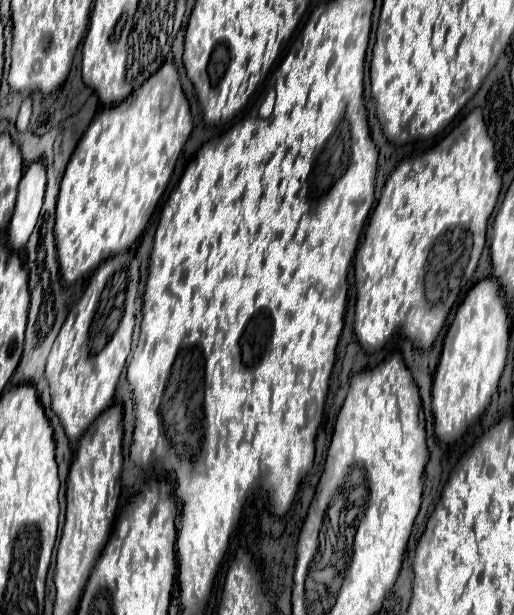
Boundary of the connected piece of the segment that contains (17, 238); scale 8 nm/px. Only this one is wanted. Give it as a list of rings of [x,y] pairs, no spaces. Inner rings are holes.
[[[42,160],[32,162],[18,186],[18,198],[16,198],[16,208],[14,208],[14,216],[10,222],[10,230],[8,230],[8,238],[10,238],[10,246],[14,250],[20,250],[38,220],[40,208],[42,208],[42,198],[44,198],[44,188],[46,188],[46,168],[42,164]]]

